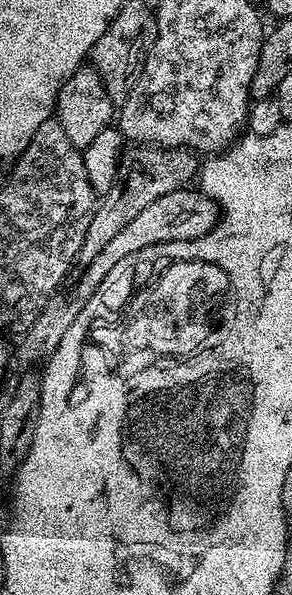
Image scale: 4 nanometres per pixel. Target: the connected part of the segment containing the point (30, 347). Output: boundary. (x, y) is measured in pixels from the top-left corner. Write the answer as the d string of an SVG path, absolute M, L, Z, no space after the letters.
M184 187L180 190L164 194L156 198L148 206L140 210L120 233L107 242L100 254L81 270L82 274L71 288L70 292L60 292L46 301L46 306L37 316L36 322L30 327L21 340L20 354L26 360L34 360L44 354L52 354L58 348L61 338L70 325L77 323L80 310L85 306L88 298L95 293L97 286L108 276L111 268L121 259L136 253L137 250L150 248L152 245L167 244L170 241L192 241L207 236L214 231L220 219L220 209L214 200L203 191Z

